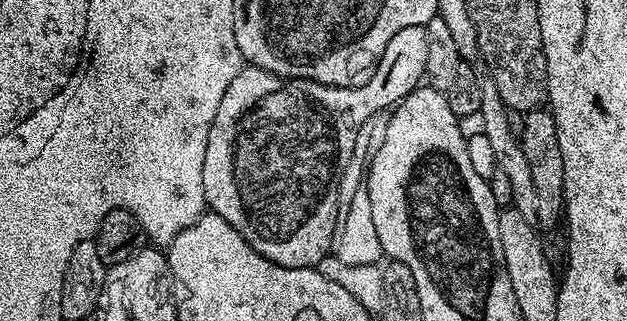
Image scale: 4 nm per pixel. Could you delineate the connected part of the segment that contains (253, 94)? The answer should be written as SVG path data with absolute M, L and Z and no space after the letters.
M411 27L401 29L394 33L386 45L386 53L376 66L374 77L366 81L366 85L357 87L334 87L332 85L322 85L309 79L283 79L266 69L258 69L251 65L240 68L238 77L230 81L230 89L226 89L226 94L222 96L222 105L218 105L218 113L214 113L214 125L210 125L210 137L206 141L206 161L202 161L202 189L204 190L205 204L210 208L211 214L225 219L242 237L260 254L270 261L274 261L280 267L316 267L323 259L329 258L332 251L332 239L335 237L336 220L339 219L338 193L339 179L347 169L348 162L353 154L358 151L356 142L361 142L362 132L366 124L374 113L385 109L395 108L397 103L421 86L426 69L426 33L424 27Z

